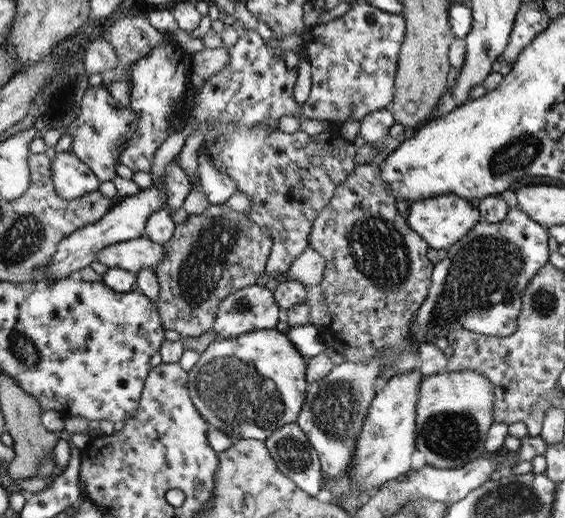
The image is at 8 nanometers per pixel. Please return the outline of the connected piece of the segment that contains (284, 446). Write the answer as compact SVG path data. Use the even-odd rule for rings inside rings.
M296 422L287 424L266 441L278 469L311 496L321 496L321 464L313 445Z

